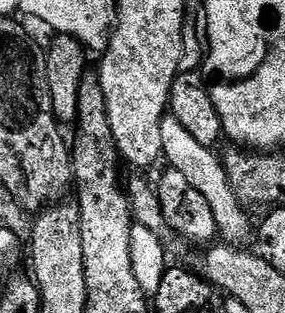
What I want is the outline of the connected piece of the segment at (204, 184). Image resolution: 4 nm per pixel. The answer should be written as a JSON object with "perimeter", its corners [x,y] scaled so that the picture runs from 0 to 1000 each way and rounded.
{"perimeter":[[[582,371],[565,387],[565,419],[572,422],[565,486],[575,514],[582,521],[593,514],[589,527],[604,540],[642,550],[646,569],[698,607],[712,639],[726,639],[726,655],[740,665],[744,687],[754,690],[765,751],[804,780],[856,776],[846,770],[870,748],[877,757],[881,709],[874,722],[874,696],[860,687],[863,661],[835,639],[811,601],[786,514],[765,495],[758,505],[737,470],[698,460],[698,447],[684,447],[684,435],[670,435],[670,422],[656,422],[656,409],[642,409],[642,396],[628,396],[628,383],[614,383],[604,371]]]}

